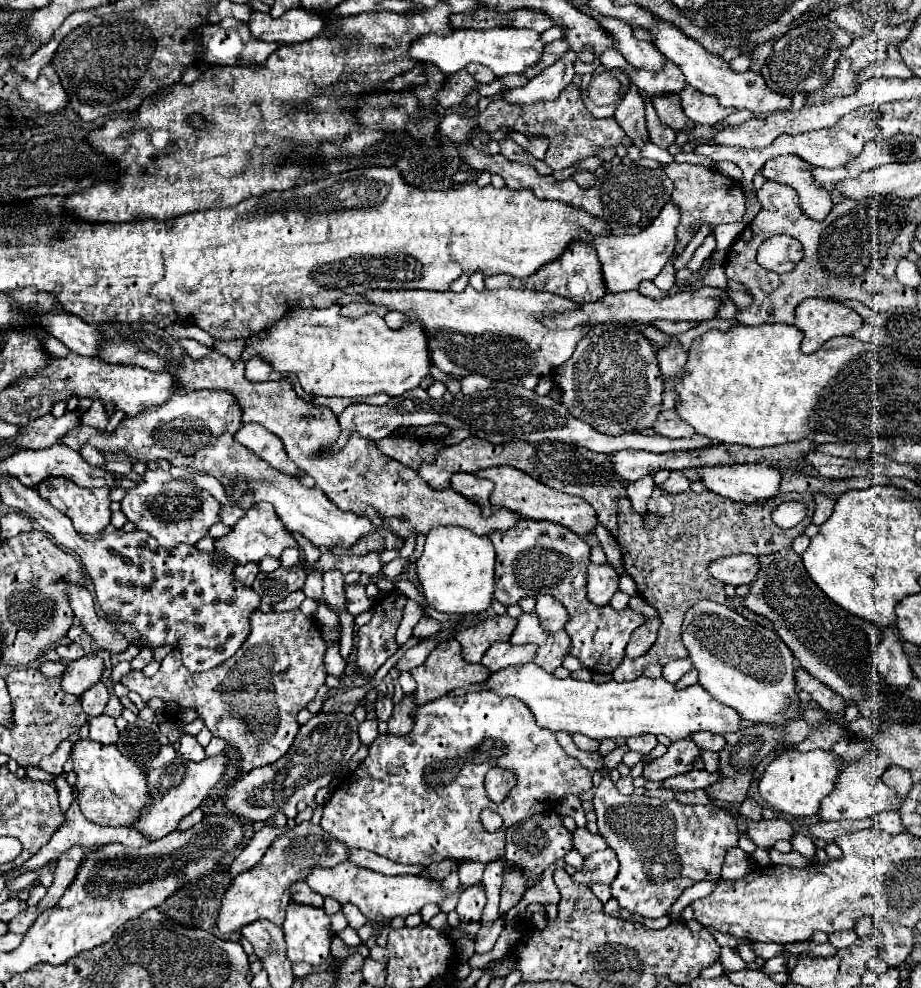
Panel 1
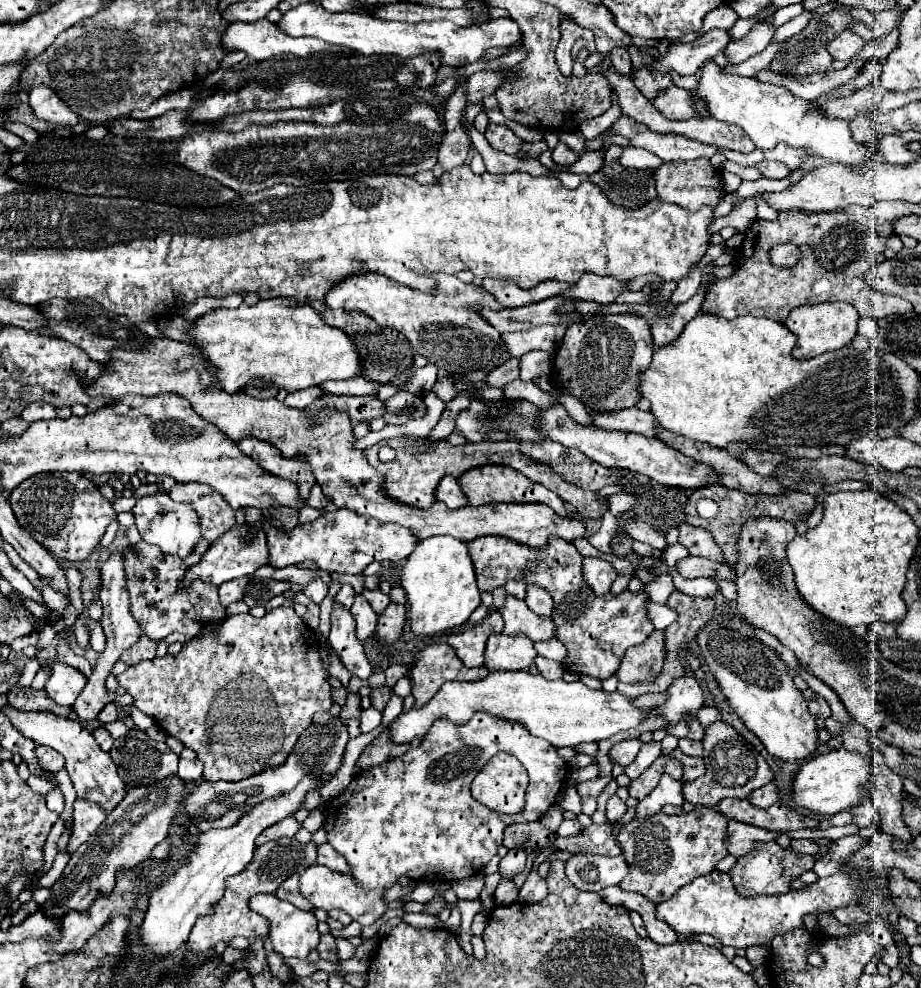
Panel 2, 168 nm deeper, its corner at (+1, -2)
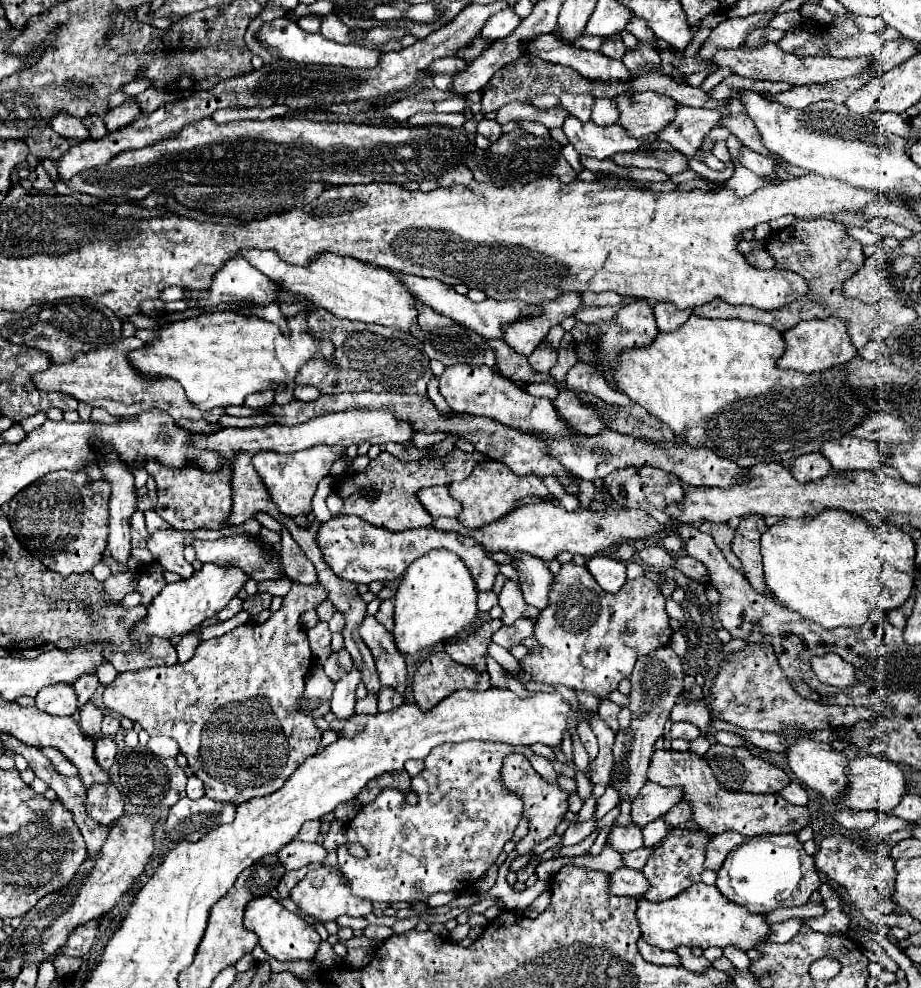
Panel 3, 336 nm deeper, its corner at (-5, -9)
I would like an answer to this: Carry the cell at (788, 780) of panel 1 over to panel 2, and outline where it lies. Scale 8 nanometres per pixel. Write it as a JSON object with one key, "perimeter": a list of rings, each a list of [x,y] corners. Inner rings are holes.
{"perimeter":[[[843,748],[823,752],[817,756],[807,758],[805,762],[799,764],[799,770],[793,776],[793,802],[799,808],[809,810],[811,814],[821,814],[821,816],[833,816],[845,808],[857,806],[859,800],[859,784],[867,782],[869,788],[873,788],[871,782],[871,768],[867,758],[859,758],[859,754],[851,754]]]}

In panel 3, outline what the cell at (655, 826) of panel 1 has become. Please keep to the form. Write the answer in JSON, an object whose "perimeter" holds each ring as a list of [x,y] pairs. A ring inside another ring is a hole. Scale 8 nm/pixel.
{"perimeter":[[[673,829],[667,837],[665,843],[661,847],[655,847],[655,853],[649,857],[647,865],[643,867],[643,873],[649,881],[649,891],[645,895],[645,899],[649,901],[667,901],[675,895],[679,895],[681,891],[689,889],[691,885],[701,881],[701,873],[703,873],[703,849],[707,845],[711,837],[699,829],[695,831],[687,831],[687,829]]]}

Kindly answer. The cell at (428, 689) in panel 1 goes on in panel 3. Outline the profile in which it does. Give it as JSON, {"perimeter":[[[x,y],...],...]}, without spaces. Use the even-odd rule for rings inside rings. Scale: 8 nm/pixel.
{"perimeter":[[[435,653],[425,659],[413,677],[413,697],[423,711],[433,709],[441,699],[449,697],[457,689],[487,691],[489,687],[489,673],[479,673],[461,665],[447,653]]]}

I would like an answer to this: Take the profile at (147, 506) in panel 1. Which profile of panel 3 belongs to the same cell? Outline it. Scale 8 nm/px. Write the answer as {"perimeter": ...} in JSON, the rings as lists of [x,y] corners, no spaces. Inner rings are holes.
{"perimeter":[[[155,531],[147,541],[147,549],[153,553],[155,561],[159,561],[167,571],[177,573],[181,579],[189,579],[193,575],[191,563],[183,557],[183,535],[181,531]]]}

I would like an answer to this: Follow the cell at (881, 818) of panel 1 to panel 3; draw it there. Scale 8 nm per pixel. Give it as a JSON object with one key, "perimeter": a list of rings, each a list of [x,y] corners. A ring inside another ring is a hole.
{"perimeter":[[[837,809],[833,819],[845,829],[869,829],[877,819],[877,811],[855,811],[855,809]]]}

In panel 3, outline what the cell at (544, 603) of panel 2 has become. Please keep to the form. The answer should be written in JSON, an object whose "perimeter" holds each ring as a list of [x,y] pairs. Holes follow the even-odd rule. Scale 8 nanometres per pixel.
{"perimeter":[[[513,553],[511,555],[513,569],[519,573],[519,587],[523,599],[543,611],[547,607],[549,587],[553,583],[553,573],[549,571],[547,563],[539,557],[531,557],[527,553]]]}

